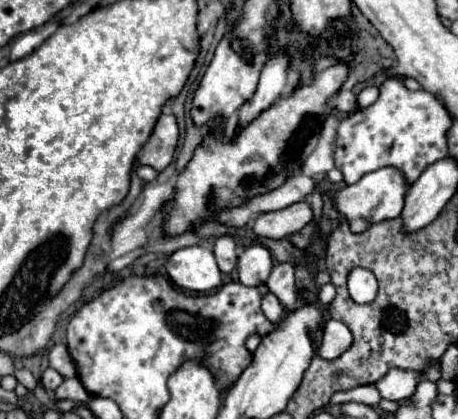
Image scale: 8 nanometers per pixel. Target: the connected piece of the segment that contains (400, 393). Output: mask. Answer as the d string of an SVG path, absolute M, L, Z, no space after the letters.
M439 363L431 365L431 367L425 369L423 373L405 371L405 369L391 369L383 379L379 379L379 381L375 383L375 387L379 389L379 393L381 393L383 399L403 401L403 399L407 399L407 397L413 395L415 385L417 385L421 379L437 381L439 377L441 377L441 375L439 375Z

